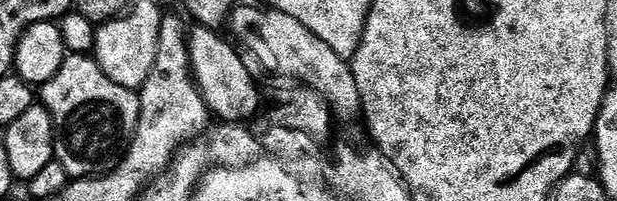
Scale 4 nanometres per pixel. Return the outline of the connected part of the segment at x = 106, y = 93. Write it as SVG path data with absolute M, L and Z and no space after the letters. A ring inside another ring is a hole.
M68 54L53 78L42 84L41 91L41 106L51 115L55 130L55 159L65 165L67 176L71 179L86 179L98 176L104 169L110 168L139 123L138 94L117 85L117 81L109 81L109 77L105 77L105 73L90 54Z

